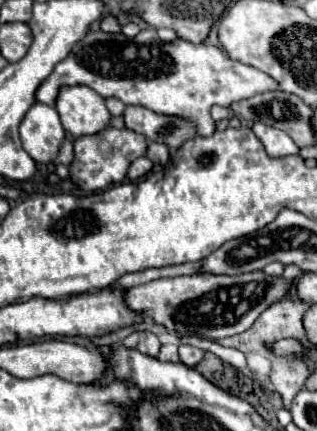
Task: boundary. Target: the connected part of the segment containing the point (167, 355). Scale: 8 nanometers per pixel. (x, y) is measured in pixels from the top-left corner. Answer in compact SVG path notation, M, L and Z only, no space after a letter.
M161 345L161 353L157 355L157 359L177 363L177 361L179 361L179 355L177 355L177 345Z

